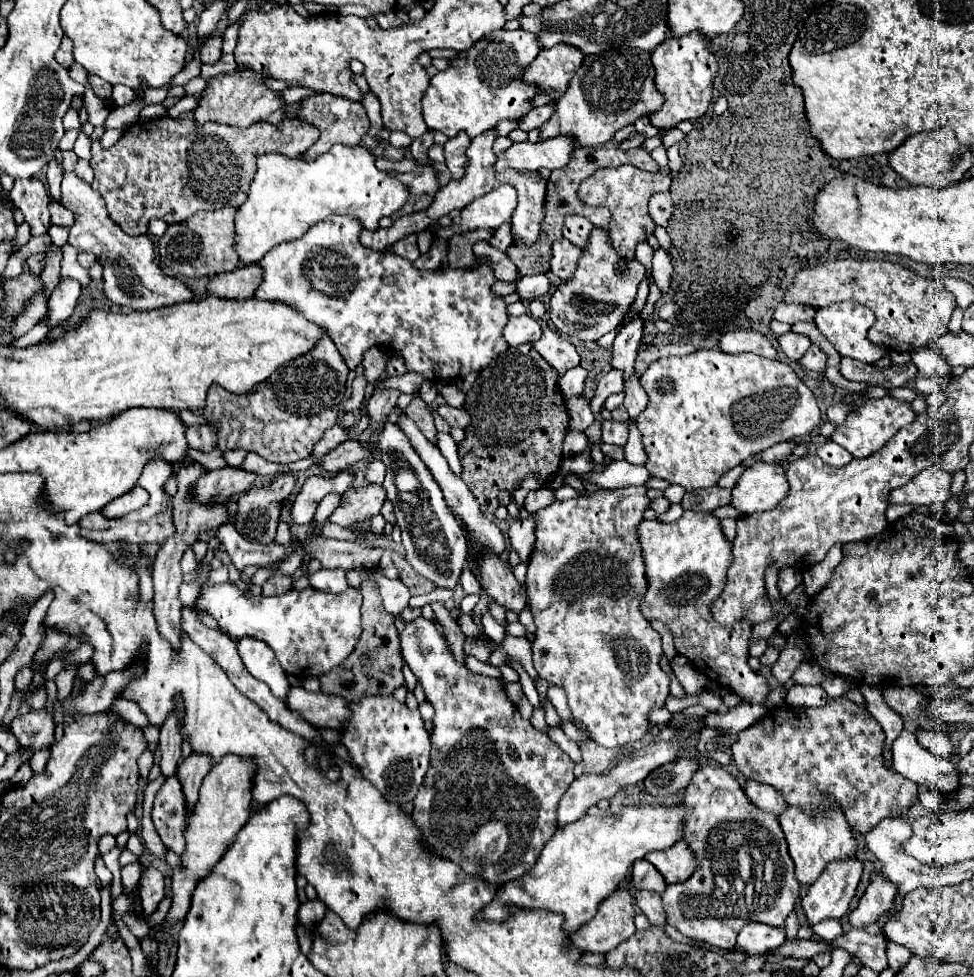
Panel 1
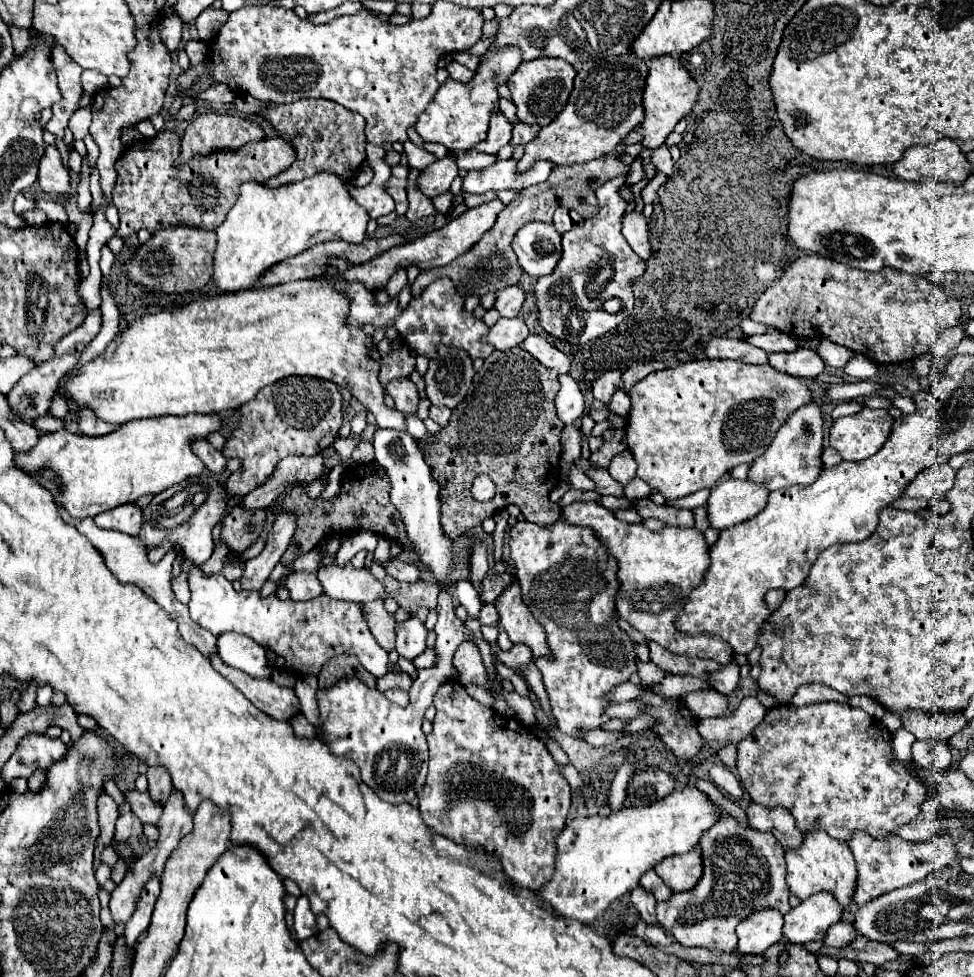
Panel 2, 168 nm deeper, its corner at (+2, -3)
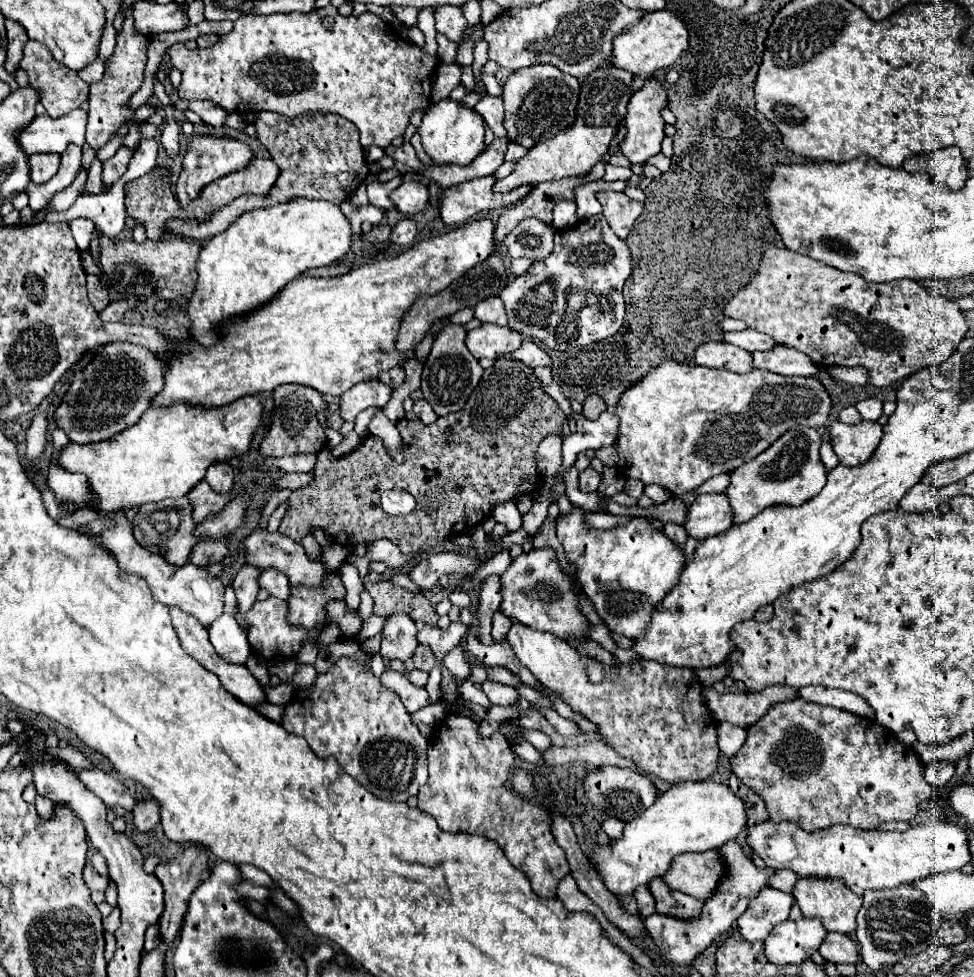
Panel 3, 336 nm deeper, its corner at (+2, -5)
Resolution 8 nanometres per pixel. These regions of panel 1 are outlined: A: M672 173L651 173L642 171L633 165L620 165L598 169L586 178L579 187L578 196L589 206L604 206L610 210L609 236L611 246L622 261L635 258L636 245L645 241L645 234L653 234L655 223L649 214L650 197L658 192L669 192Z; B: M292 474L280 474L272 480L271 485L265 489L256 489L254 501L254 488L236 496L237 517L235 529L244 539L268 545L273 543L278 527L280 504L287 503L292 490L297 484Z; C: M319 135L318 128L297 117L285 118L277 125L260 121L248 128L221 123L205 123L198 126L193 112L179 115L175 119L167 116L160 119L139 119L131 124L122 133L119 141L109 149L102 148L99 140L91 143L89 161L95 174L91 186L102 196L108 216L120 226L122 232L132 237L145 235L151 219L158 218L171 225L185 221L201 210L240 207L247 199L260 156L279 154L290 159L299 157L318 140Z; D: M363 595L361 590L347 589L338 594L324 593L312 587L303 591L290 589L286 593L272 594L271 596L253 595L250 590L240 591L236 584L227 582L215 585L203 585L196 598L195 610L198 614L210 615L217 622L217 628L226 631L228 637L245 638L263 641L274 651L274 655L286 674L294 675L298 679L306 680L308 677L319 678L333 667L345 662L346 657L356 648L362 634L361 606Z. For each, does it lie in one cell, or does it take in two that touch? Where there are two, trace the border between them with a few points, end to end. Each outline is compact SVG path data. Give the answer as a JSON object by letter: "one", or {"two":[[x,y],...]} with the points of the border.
{"A":"one","B":"one","C":"one","D":"one"}

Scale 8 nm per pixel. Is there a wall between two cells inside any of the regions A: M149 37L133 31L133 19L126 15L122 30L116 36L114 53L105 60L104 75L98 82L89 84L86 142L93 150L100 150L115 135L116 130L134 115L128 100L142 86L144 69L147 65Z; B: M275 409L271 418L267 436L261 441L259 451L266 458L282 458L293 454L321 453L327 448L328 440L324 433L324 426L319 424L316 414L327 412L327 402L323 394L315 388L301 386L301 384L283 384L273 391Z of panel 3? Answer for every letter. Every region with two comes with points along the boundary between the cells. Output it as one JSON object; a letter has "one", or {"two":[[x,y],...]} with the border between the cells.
{"A":"one","B":"one"}

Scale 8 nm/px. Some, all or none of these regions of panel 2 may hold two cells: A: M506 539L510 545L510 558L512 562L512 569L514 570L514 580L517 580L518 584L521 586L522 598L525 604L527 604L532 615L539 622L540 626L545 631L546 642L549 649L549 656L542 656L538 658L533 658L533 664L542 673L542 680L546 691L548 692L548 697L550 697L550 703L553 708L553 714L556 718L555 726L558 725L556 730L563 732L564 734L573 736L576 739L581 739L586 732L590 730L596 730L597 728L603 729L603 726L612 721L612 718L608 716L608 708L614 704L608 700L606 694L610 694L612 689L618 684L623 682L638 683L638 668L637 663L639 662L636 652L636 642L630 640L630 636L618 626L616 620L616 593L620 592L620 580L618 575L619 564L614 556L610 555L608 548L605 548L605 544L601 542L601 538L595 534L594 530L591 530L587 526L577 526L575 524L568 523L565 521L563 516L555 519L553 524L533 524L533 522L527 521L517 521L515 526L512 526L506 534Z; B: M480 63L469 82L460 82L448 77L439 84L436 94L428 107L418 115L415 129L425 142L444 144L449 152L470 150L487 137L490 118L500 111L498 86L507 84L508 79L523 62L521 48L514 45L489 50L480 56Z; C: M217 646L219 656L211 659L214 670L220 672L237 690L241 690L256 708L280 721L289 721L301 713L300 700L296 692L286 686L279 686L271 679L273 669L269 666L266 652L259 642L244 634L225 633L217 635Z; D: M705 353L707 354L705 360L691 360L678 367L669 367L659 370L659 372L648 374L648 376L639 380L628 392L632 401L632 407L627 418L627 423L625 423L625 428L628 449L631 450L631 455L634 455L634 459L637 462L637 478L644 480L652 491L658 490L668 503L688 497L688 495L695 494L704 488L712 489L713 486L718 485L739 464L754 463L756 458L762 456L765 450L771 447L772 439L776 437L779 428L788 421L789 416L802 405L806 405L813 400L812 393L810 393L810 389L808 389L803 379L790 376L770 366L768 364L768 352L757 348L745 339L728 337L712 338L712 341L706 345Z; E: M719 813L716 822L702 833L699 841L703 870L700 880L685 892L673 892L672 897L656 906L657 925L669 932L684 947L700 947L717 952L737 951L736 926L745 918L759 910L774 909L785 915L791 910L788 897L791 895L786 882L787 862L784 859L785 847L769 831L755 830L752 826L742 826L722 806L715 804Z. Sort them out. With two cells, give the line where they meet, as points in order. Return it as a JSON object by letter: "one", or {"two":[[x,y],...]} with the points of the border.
{"A":"one","B":"one","C":{"two":[[218,657],[232,668],[240,669],[252,677],[270,679]]},"D":{"two":[[707,357],[738,359],[746,363],[755,364],[767,363]]},"E":"one"}

